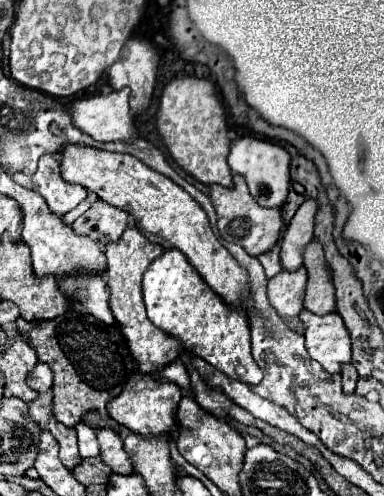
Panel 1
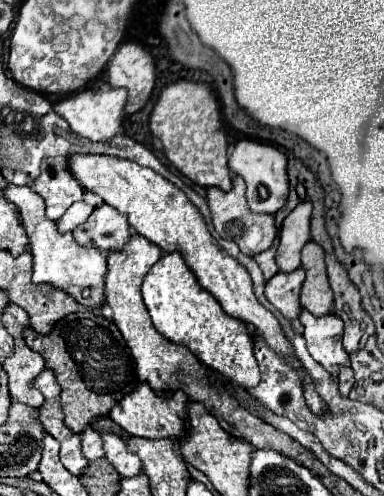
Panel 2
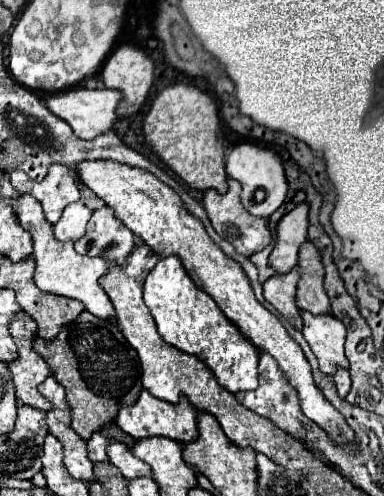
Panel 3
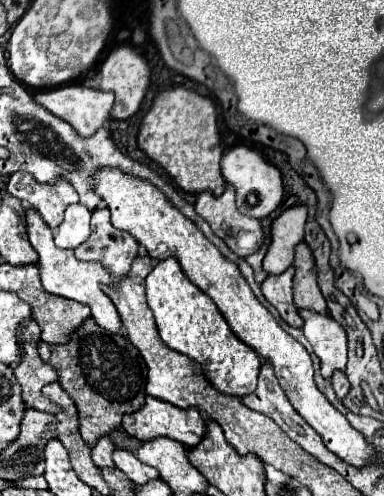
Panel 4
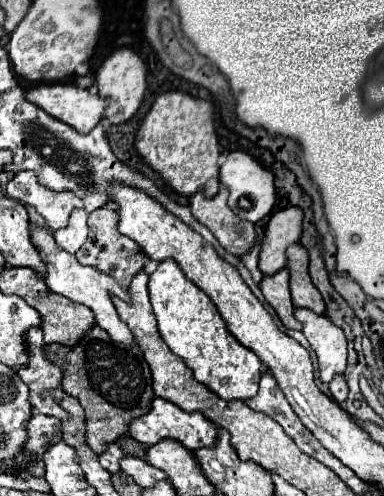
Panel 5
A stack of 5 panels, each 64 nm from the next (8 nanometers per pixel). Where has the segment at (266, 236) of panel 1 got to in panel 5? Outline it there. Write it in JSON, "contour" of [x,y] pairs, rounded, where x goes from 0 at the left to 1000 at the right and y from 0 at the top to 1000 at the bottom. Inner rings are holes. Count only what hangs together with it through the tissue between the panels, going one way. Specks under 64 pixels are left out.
{"contour":[[[583,375],[557,399],[536,399],[531,387],[510,387],[495,399],[495,423],[547,460],[594,508],[630,516],[667,492],[667,452],[615,435],[594,415],[594,395],[594,379]]]}

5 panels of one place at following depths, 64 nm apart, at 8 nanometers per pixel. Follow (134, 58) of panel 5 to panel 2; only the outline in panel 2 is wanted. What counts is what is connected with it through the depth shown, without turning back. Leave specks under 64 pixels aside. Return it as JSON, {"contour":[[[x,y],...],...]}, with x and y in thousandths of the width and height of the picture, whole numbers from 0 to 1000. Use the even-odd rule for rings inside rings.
{"contour":[[[328,85],[302,105],[276,145],[276,157],[292,177],[333,181],[328,226],[349,230],[375,218],[375,210],[396,190],[401,161],[406,161],[401,113],[370,89]]]}

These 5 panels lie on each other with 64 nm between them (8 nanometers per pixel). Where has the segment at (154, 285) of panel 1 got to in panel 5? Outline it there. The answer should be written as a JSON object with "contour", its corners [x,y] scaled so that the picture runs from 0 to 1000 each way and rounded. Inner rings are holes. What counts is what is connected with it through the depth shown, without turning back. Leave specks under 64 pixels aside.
{"contour":[[[448,520],[417,528],[391,552],[385,593],[422,685],[453,714],[479,722],[510,766],[536,774],[583,806],[646,806],[672,790],[672,766],[682,754],[677,722],[589,665],[557,609],[479,556]]]}

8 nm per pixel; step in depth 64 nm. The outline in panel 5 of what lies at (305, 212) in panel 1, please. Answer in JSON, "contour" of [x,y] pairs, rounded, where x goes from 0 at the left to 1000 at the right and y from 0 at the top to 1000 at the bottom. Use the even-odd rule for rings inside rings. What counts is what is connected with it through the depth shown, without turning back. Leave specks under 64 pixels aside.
{"contour":[[[740,419],[724,423],[688,468],[682,508],[677,508],[677,544],[703,556],[734,544],[745,524],[745,504],[755,492],[771,492],[786,476],[786,448],[792,448],[792,423],[786,419]]]}

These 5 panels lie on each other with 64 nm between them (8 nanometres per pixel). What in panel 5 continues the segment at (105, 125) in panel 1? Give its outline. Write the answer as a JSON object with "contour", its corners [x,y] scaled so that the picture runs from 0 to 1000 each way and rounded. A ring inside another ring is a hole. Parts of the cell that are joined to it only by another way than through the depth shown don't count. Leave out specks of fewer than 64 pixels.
{"contour":[[[104,169],[73,181],[68,198],[214,270],[229,270],[271,238],[281,214],[276,198],[193,169]]]}

